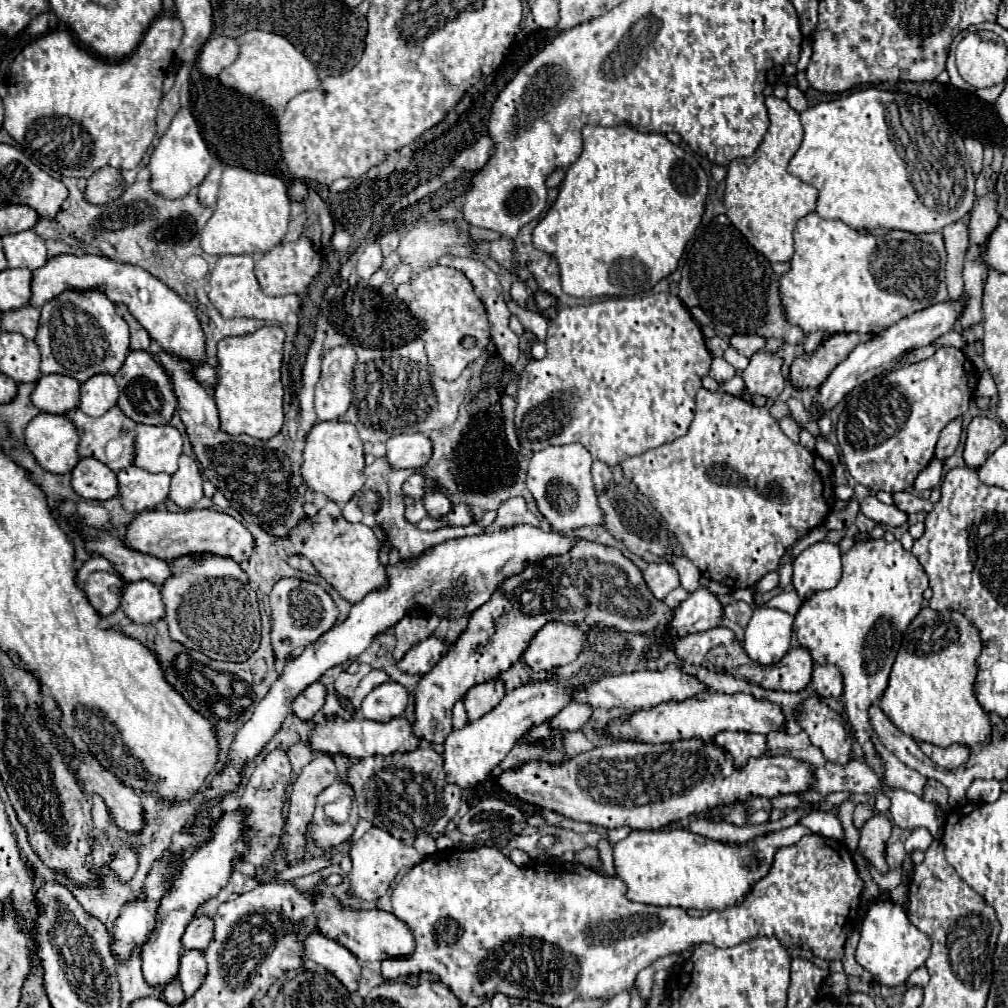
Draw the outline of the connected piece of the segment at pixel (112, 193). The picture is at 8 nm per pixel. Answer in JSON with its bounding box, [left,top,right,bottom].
[85,166,123,204]

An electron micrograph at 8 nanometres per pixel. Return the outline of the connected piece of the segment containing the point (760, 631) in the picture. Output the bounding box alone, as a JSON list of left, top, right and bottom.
[743,608,793,666]

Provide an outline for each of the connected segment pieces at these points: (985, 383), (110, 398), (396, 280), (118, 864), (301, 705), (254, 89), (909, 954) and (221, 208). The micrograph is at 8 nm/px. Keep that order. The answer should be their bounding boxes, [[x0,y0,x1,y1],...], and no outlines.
[[975,372,997,398],[79,374,119,416],[393,264,413,286],[111,848,137,882],[291,682,327,720],[219,30,319,114],[857,900,931,986],[201,166,289,254]]

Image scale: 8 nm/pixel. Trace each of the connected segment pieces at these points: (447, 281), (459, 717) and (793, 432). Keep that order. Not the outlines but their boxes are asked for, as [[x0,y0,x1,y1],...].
[[407,266,491,380],[453,700,467,728],[779,416,799,442]]

